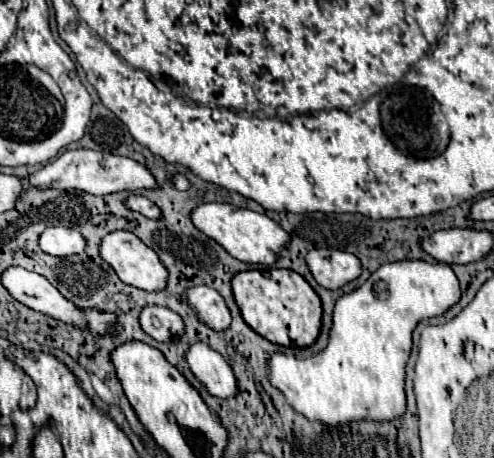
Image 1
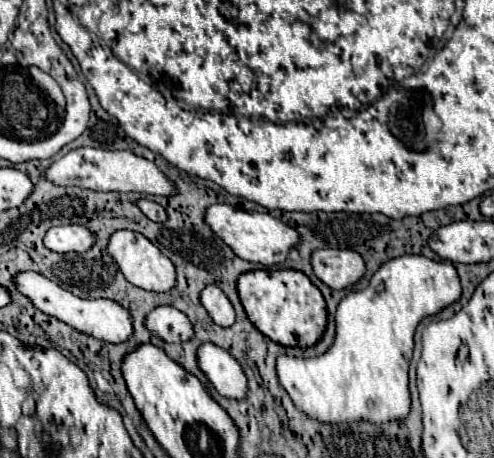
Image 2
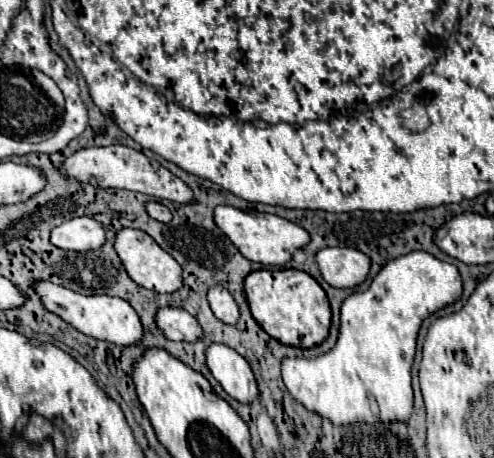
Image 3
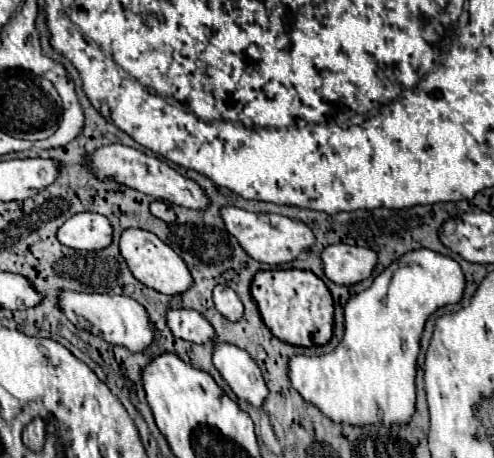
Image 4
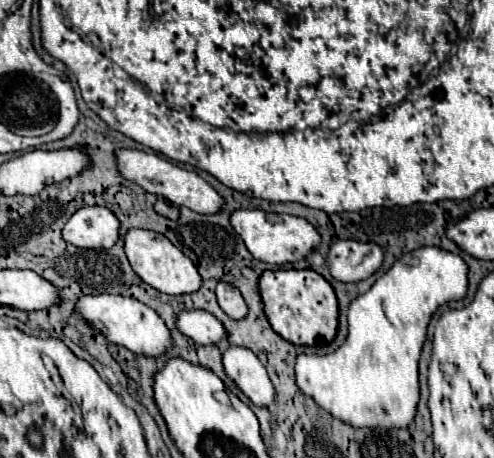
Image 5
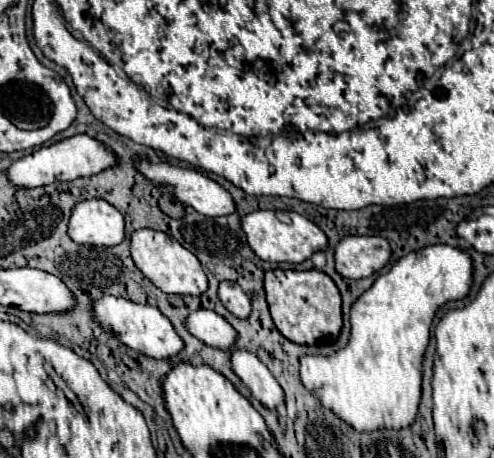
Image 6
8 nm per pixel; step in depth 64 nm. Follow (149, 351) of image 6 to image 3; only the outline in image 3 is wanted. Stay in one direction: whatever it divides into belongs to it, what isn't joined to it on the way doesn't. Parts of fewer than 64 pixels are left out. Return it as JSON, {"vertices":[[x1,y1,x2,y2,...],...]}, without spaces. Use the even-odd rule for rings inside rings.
{"vertices":[[34,280,32,290,40,296,44,308,56,316,60,316,64,322,74,326,78,332,88,334,92,338,116,344,116,346,132,346,138,340,142,340,142,326,140,318,134,312,134,308,122,300,122,298,110,298,110,296,84,296,78,292,72,292,64,286,56,286,46,280]]}

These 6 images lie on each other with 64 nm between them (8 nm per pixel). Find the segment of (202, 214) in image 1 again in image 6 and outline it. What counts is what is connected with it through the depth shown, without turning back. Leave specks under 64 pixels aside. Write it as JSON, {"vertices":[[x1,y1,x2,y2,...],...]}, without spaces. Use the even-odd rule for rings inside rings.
{"vertices":[[256,210,240,216,240,228,248,238,250,248,260,260,266,262,290,262,298,264,310,258,314,252,326,248,326,234,308,218,296,212,274,212,274,210]]}

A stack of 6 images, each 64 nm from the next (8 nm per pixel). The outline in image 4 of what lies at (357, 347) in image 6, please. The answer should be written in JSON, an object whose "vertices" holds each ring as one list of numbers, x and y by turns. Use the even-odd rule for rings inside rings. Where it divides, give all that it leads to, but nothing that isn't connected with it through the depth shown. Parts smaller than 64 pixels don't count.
{"vertices":[[420,248,394,260,382,274,378,274,372,286,364,292,350,296,344,306,344,338,336,350,322,356,294,356,288,364,288,378,292,388,324,416,336,424,368,426,368,424,408,424,414,414,414,378,416,358,420,352,420,336,428,316,446,304,460,302,464,292,464,274,448,256]]}

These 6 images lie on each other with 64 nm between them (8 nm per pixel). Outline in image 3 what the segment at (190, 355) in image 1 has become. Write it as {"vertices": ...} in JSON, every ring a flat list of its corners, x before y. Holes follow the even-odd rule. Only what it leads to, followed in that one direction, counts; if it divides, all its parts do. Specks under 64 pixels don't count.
{"vertices":[[210,344,206,348,206,366,226,394,238,402,252,402,256,398,258,388,248,362,226,344]]}

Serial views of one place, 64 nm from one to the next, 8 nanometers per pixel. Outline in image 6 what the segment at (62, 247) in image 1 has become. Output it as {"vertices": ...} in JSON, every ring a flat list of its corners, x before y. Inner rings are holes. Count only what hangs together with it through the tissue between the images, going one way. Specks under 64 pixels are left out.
{"vertices":[[84,200,72,210,68,236,84,246,116,246,124,240,124,218,106,200]]}

